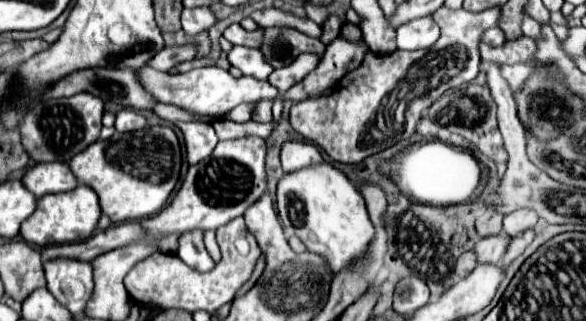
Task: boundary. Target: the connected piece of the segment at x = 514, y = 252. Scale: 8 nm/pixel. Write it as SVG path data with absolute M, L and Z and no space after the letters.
M525 231L525 233L513 237L513 239L511 239L511 245L509 245L509 249L507 249L507 255L505 255L505 259L501 261L501 265L507 267L515 257L519 257L519 255L525 251L525 247L527 247L531 241L533 241L533 231Z

